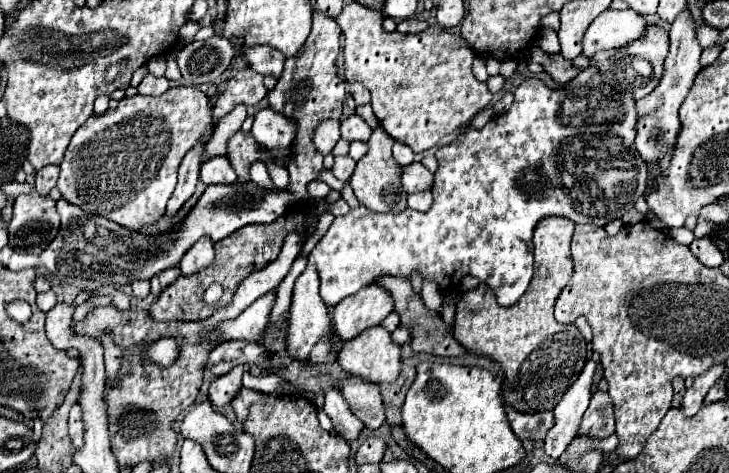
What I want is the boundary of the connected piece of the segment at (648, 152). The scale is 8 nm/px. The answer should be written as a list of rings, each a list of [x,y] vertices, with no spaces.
[[[683,10],[675,22],[671,24],[671,32],[669,32],[669,56],[665,60],[665,70],[661,76],[661,82],[657,84],[657,88],[637,100],[637,112],[639,112],[639,124],[637,124],[637,138],[635,138],[635,146],[637,152],[641,154],[641,158],[649,164],[653,160],[659,160],[665,154],[671,154],[675,138],[679,134],[681,122],[679,122],[679,106],[683,104],[685,96],[689,94],[689,88],[697,76],[697,72],[701,70],[699,64],[699,56],[701,56],[701,46],[695,38],[695,22],[691,18],[691,10]]]

